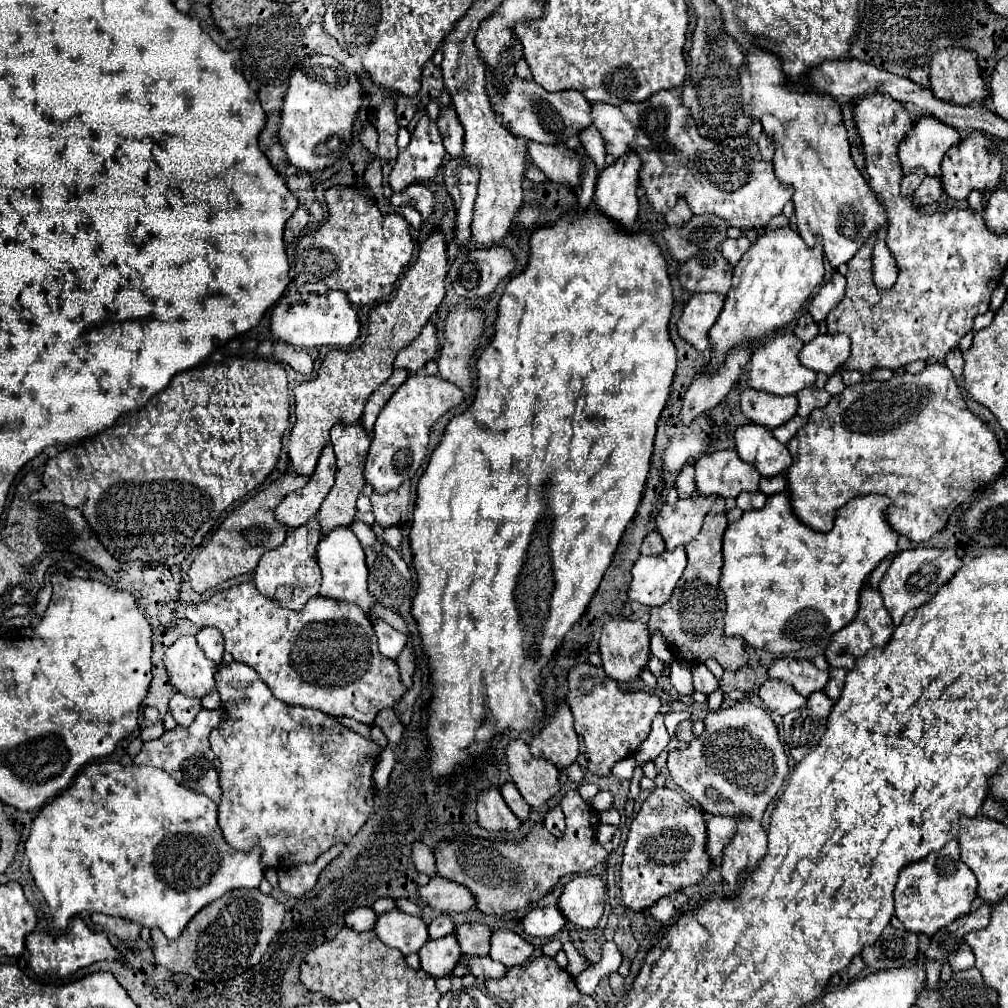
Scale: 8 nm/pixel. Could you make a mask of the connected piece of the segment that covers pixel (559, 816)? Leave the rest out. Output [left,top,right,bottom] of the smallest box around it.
[545,805,565,839]

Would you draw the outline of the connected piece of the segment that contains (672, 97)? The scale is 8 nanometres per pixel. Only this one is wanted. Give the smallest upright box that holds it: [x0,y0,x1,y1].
[593,91,793,229]

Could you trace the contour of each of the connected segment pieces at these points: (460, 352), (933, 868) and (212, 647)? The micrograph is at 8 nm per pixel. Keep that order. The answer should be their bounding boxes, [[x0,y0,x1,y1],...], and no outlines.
[[439,303,485,399],[895,841,977,935],[197,627,225,663]]

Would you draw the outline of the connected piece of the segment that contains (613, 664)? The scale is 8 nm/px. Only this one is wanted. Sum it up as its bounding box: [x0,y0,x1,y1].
[599,617,651,683]

